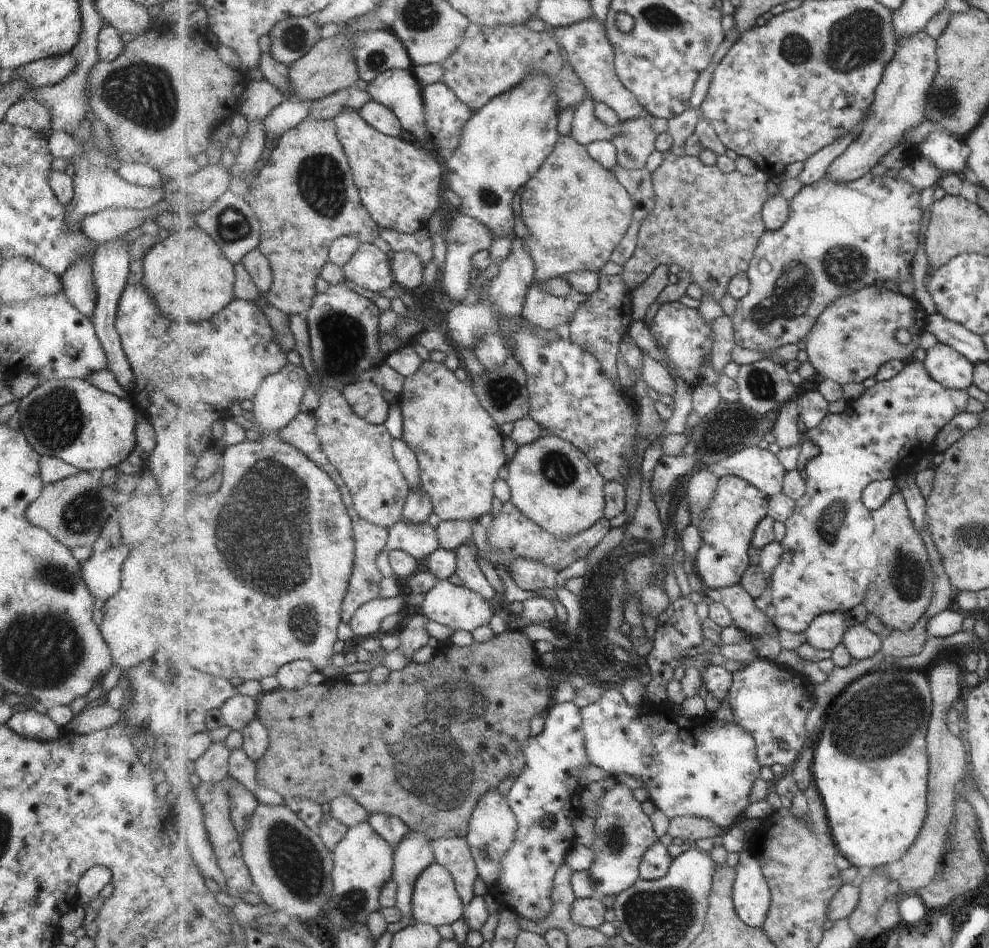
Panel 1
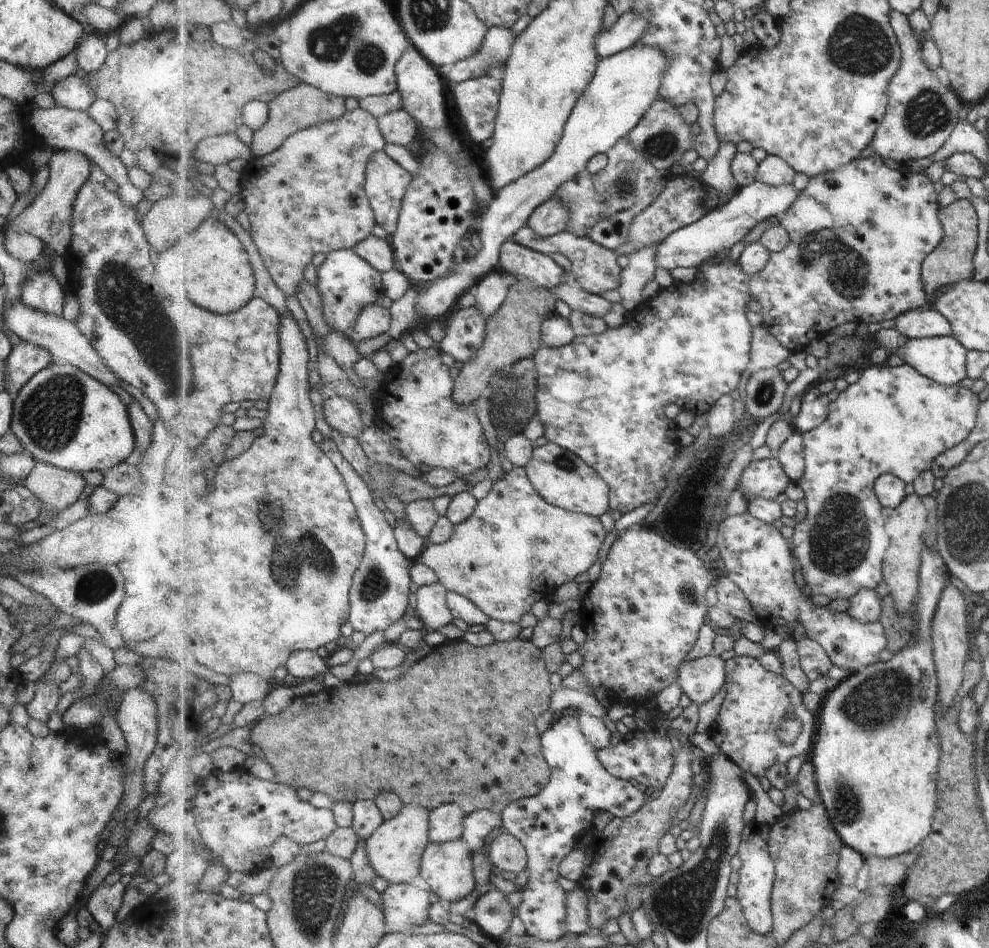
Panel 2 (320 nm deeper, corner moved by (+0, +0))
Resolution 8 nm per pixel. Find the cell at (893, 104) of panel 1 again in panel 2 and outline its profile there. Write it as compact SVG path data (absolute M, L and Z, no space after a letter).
M892 10L890 21L902 48L902 65L890 85L888 112L870 145L875 156L892 158L899 163L932 157L943 149L961 120L961 97L939 82L924 61L921 41L916 37L910 18Z

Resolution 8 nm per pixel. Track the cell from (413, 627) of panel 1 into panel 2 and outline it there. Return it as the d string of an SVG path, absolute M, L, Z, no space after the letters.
M440 582L425 585L416 592L416 616L422 618L423 624L431 631L453 622L453 613L448 605L448 591Z

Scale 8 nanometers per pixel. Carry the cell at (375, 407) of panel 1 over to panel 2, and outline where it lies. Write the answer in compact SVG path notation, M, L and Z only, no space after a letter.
M329 395L324 400L322 409L324 419L332 430L353 438L363 432L365 426L363 426L359 410L345 398Z

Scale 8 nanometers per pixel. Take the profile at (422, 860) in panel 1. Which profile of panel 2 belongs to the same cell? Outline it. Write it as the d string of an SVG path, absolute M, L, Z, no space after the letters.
M455 803L438 806L430 812L430 842L444 843L457 840L464 831L468 814Z

